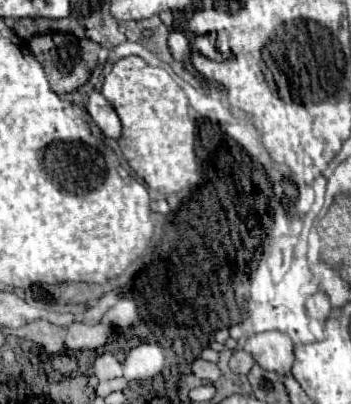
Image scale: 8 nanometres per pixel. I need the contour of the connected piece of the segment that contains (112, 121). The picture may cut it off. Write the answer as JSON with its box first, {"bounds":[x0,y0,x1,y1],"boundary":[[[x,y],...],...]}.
{"bounds":[87,92,121,138],"boundary":[[[93,92],[89,96],[89,106],[87,106],[93,122],[101,128],[101,132],[107,138],[119,138],[121,136],[121,120],[117,116],[117,112],[113,110],[111,102],[101,94],[101,92]]]}

